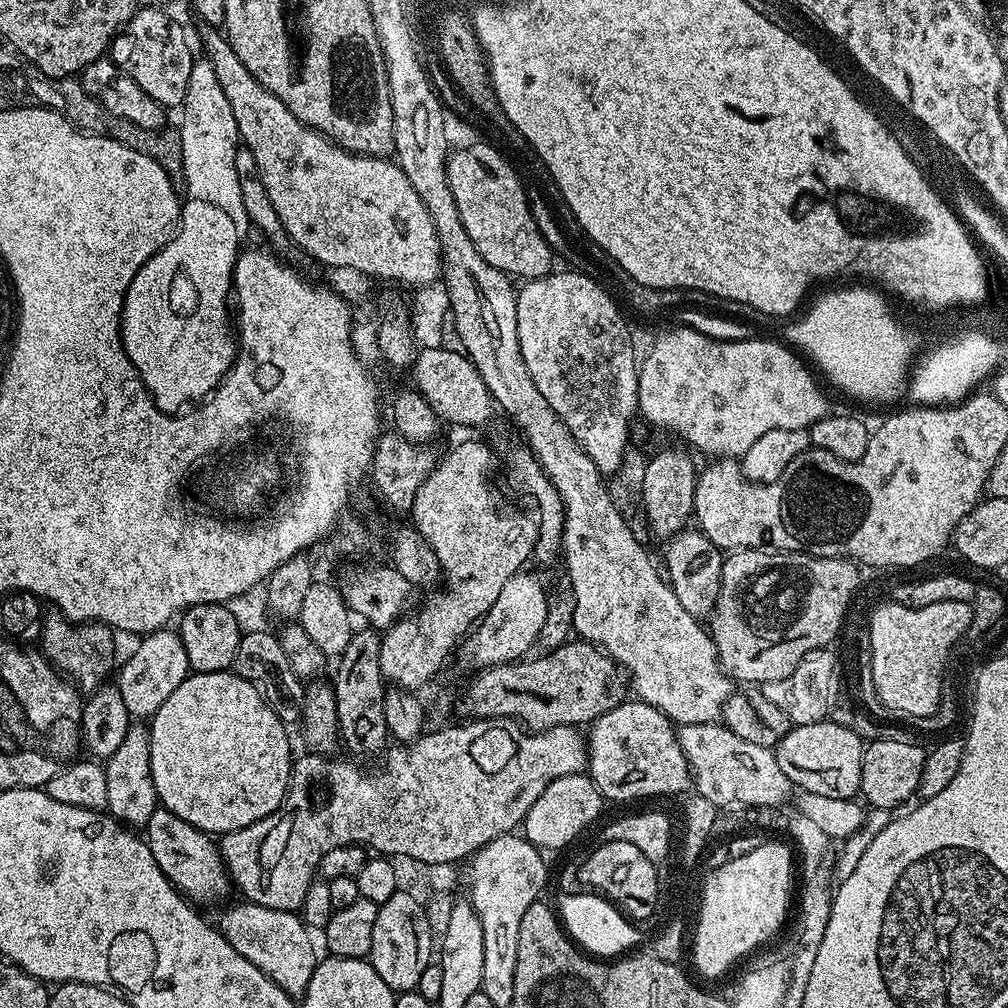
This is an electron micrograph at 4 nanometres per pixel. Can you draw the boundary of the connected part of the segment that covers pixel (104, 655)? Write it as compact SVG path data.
M48 610L42 616L38 648L57 672L67 677L81 693L90 694L105 683L117 667L116 639L117 633L107 624L73 624L59 610Z

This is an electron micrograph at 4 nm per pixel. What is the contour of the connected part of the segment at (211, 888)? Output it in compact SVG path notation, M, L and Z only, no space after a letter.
M158 806L150 816L150 822L144 825L144 832L148 849L154 855L159 869L187 899L208 902L224 895L227 888L230 888L230 878L220 856L219 847L207 833L190 826L163 806Z

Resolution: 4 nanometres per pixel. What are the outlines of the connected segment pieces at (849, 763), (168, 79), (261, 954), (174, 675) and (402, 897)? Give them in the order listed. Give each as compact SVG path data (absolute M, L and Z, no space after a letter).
M829 718L816 724L795 725L774 751L782 774L786 774L797 789L822 794L825 798L850 800L860 792L865 747L865 741L858 733L846 726L838 726Z
M137 7L124 30L113 38L110 59L125 69L134 82L166 110L179 109L183 105L194 55L188 49L183 30L162 9Z
M239 903L230 905L221 914L218 931L224 935L226 942L230 942L230 946L234 946L234 950L238 950L238 954L242 954L242 958L246 958L246 962L254 962L254 966L258 966L258 970L262 970L262 974L266 974L266 978L280 986L288 996L303 997L318 963L309 927L295 912Z
M168 631L147 633L141 639L144 641L129 654L128 661L119 665L118 687L122 694L122 702L126 702L129 717L151 718L160 709L162 702L166 702L166 698L170 698L170 694L174 694L174 690L178 690L178 686L182 686L182 682L190 674L186 648L182 646L175 631Z
M397 891L385 904L380 905L378 918L374 922L374 942L370 942L367 959L378 970L378 978L386 982L393 992L411 992L419 989L422 970L434 960L434 935L431 932L430 912L416 901L417 897L411 892Z

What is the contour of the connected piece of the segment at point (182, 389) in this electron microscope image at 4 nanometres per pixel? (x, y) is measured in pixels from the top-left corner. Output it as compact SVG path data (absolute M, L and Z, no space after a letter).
M185 199L172 239L148 257L126 290L118 334L132 368L138 370L141 384L146 386L150 399L166 414L179 413L211 396L236 359L238 340L230 319L230 293L234 288L236 258L241 251L240 240L242 234L226 210L218 210L218 206L210 202Z

